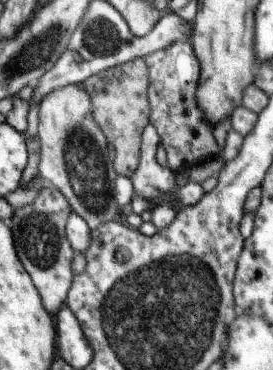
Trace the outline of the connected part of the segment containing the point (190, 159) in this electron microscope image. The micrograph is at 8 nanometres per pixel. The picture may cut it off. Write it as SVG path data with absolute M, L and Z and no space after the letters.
M174 42L164 50L148 54L144 62L149 74L149 123L156 128L166 150L169 173L186 174L191 166L204 164L206 160L221 154L221 143L214 138L213 128L196 102L201 66L193 47L189 43Z

